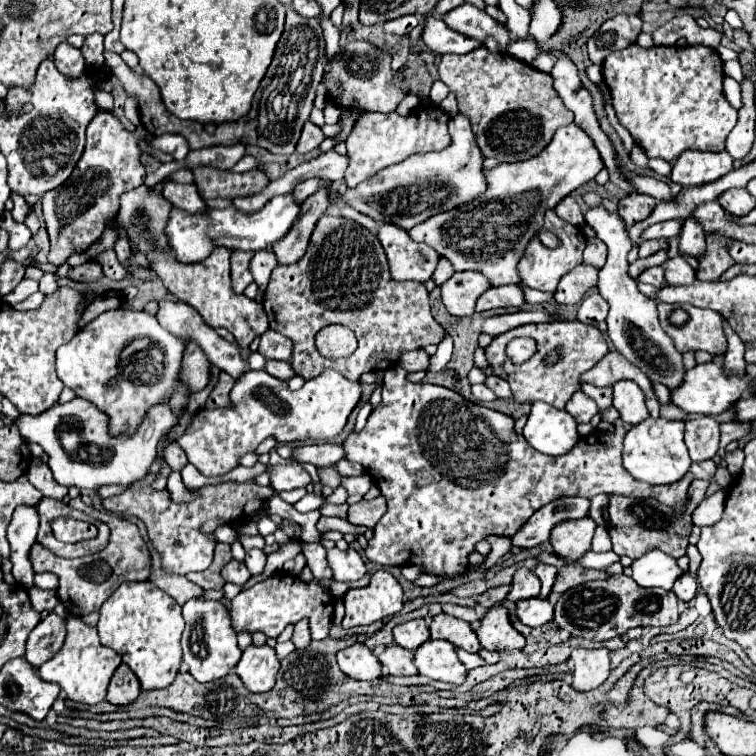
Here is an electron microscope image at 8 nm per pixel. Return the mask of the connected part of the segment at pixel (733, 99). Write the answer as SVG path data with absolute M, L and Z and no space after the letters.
M724 76L724 98L734 106L734 108L740 108L742 100L740 100L740 86L734 78L730 76Z

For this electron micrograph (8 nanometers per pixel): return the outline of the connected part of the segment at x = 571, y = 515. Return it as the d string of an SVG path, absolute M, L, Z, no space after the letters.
M578 496L558 498L558 500L542 506L538 512L534 512L530 522L526 522L526 526L522 526L522 530L518 530L518 534L514 534L512 544L520 546L520 548L538 546L548 540L554 524L558 524L562 520L576 520L576 518L588 516L588 508L590 508L590 500L586 500L586 498L578 498Z

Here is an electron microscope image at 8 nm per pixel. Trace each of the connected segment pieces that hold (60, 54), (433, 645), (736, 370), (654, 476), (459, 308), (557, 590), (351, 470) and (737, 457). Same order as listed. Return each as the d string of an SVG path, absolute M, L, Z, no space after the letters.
M62 42L54 52L54 64L66 78L80 78L86 70L82 52L66 42Z
M424 642L422 646L418 646L418 650L414 650L414 666L420 674L450 684L462 684L466 676L466 668L458 660L450 642Z
M724 320L724 334L728 340L728 348L724 354L724 370L726 374L744 374L746 372L746 360L744 360L744 342L738 338L738 334L730 328L730 324Z
M646 418L640 426L630 426L624 438L624 452L622 452L624 468L642 482L648 484L672 484L680 480L692 460L684 446L684 422L666 420L666 418Z
M454 272L450 280L442 284L442 302L454 316L470 316L476 300L490 288L484 274L478 272Z
M568 564L558 572L558 578L554 582L554 594L562 594L564 590L570 590L574 586L580 586L584 582L596 580L596 578L606 578L606 572L584 568L580 564Z
M346 458L336 464L336 470L338 470L342 476L362 476L362 474L364 474L362 466L358 466L358 464L354 464L354 462L346 460Z
M738 448L738 450L734 450L734 452L726 452L724 454L724 462L726 462L726 470L734 476L734 474L738 474L740 472L740 468L742 468L742 462L744 462L744 452Z

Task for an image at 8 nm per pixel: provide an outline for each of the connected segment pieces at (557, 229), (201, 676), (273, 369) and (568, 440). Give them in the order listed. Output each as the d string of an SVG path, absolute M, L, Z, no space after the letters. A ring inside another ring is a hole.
M546 210L542 230L550 230L552 234L556 234L560 238L560 244L554 250L550 250L546 246L542 246L542 242L538 242L538 236L534 236L530 240L530 244L526 246L526 250L524 250L524 256L518 262L518 274L520 274L520 280L526 286L536 288L536 290L554 292L556 284L560 282L560 278L564 274L568 274L572 268L576 268L578 264L582 264L582 250L586 246L586 236L580 232L578 226L568 224L562 218L558 218L558 214L554 210Z
M190 598L182 606L186 628L182 632L182 652L184 662L188 664L188 672L198 682L210 682L216 678L222 678L232 672L232 668L238 664L242 650L236 644L236 630L230 620L228 608L218 600L204 600L204 598ZM202 646L206 648L206 658L200 658Z
M266 366L264 368L268 374L280 378L280 380L290 380L294 376L294 368L292 366Z
M534 402L524 426L526 442L548 456L566 454L576 442L576 420L566 412L544 402Z

